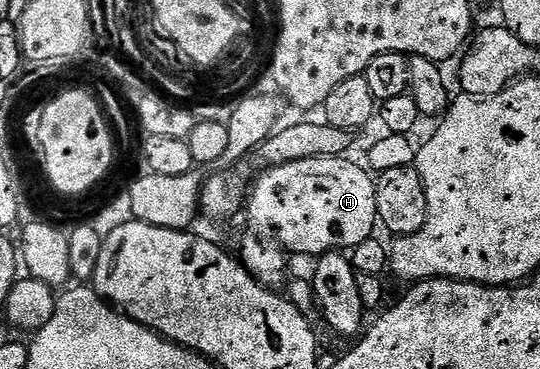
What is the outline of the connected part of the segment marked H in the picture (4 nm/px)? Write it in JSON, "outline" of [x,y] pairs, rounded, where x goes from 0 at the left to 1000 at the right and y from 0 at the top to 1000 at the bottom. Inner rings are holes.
{"outline":[[[639,423],[587,425],[556,431],[548,442],[502,447],[498,458],[476,472],[452,558],[454,585],[463,585],[465,604],[480,621],[476,629],[487,645],[520,664],[539,688],[569,686],[576,702],[587,702],[598,686],[654,680],[661,664],[694,640],[693,610],[696,621],[702,596],[694,482],[659,439],[641,434],[648,431]]]}

